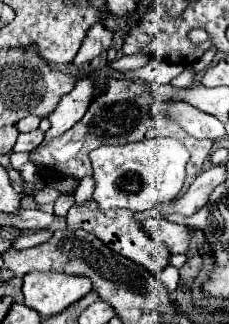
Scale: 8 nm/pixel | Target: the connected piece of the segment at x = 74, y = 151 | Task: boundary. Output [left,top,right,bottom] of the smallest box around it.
[31,78,213,178]

